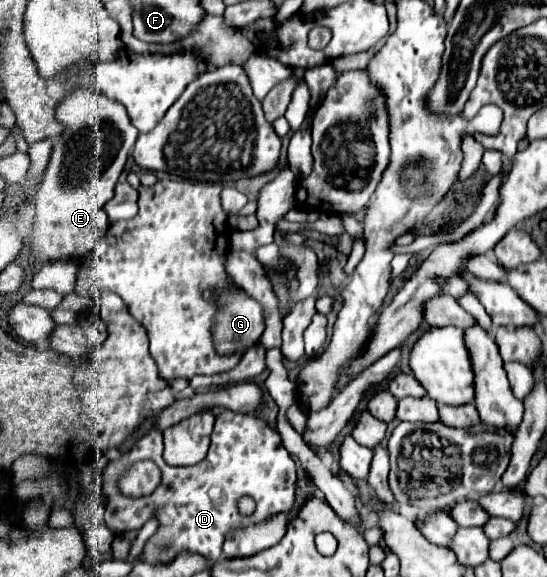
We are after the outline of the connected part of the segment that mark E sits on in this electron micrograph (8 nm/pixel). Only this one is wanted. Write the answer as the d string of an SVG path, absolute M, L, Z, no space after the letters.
M75 90L69 94L57 106L57 120L65 124L65 132L53 146L49 166L33 202L31 254L41 262L81 258L93 250L105 230L103 226L107 226L105 204L111 200L115 182L139 136L125 108L93 90Z

